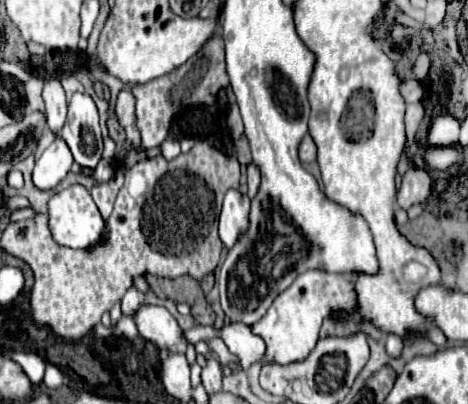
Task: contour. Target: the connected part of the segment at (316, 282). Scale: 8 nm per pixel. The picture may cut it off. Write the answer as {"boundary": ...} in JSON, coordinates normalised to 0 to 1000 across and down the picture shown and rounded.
{"boundary":[[[658,668],[641,678],[620,713],[611,713],[577,757],[568,782],[538,802],[543,827],[560,832],[568,842],[568,896],[594,896],[615,901],[632,891],[650,891],[675,856],[679,827],[688,812],[688,792],[705,787],[709,772],[739,772],[756,782],[765,797],[769,782],[761,782],[756,757],[756,698],[744,693],[735,678],[701,678],[692,668]]]}

